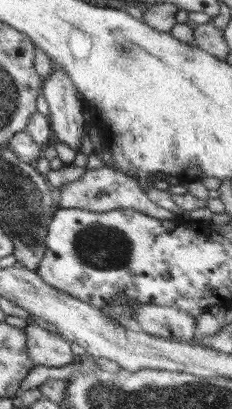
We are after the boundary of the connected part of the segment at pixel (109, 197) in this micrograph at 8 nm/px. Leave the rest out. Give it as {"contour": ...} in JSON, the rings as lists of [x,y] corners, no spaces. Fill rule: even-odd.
{"contour":[[[109,165],[101,168],[87,169],[77,181],[71,181],[60,189],[60,208],[83,209],[96,213],[104,213],[115,209],[133,209],[161,221],[175,220],[175,215],[157,204],[152,203],[147,195],[136,185],[136,182],[125,173],[113,169]]]}

